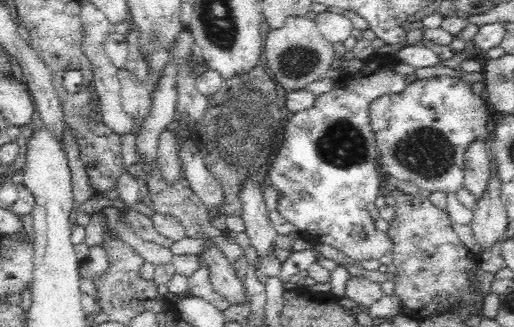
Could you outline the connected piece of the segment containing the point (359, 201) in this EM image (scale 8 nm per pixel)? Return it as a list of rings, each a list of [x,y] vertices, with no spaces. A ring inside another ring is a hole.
[[[382,56],[382,62],[378,63],[372,72],[362,74],[361,72],[348,74],[343,76],[343,83],[338,89],[332,89],[329,93],[319,95],[314,103],[314,106],[304,111],[298,111],[294,113],[294,116],[290,118],[284,129],[284,141],[281,141],[280,149],[276,153],[276,157],[272,160],[271,168],[269,169],[269,176],[271,177],[271,183],[281,192],[281,198],[278,200],[278,212],[282,218],[286,219],[287,227],[294,228],[297,234],[301,234],[306,240],[312,244],[323,243],[324,245],[333,246],[346,256],[354,261],[379,259],[380,255],[392,251],[392,244],[390,244],[390,238],[388,238],[387,232],[379,231],[375,226],[375,221],[371,219],[371,212],[375,209],[375,202],[380,194],[382,174],[378,167],[377,159],[379,158],[378,143],[376,142],[374,131],[372,130],[372,121],[370,118],[370,105],[372,101],[376,101],[378,97],[389,95],[392,93],[402,93],[406,89],[406,79],[402,73],[396,73],[392,71],[397,66],[396,62]],[[360,233],[367,233],[367,239],[361,240],[358,235]]]

